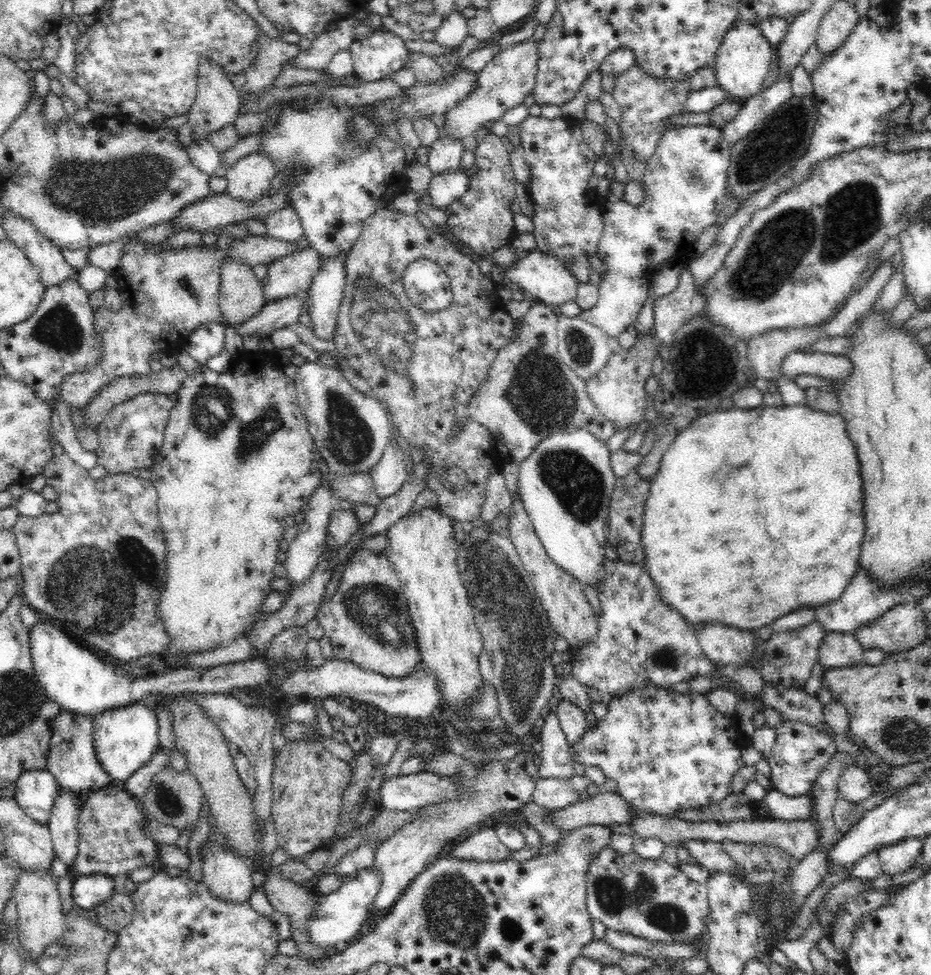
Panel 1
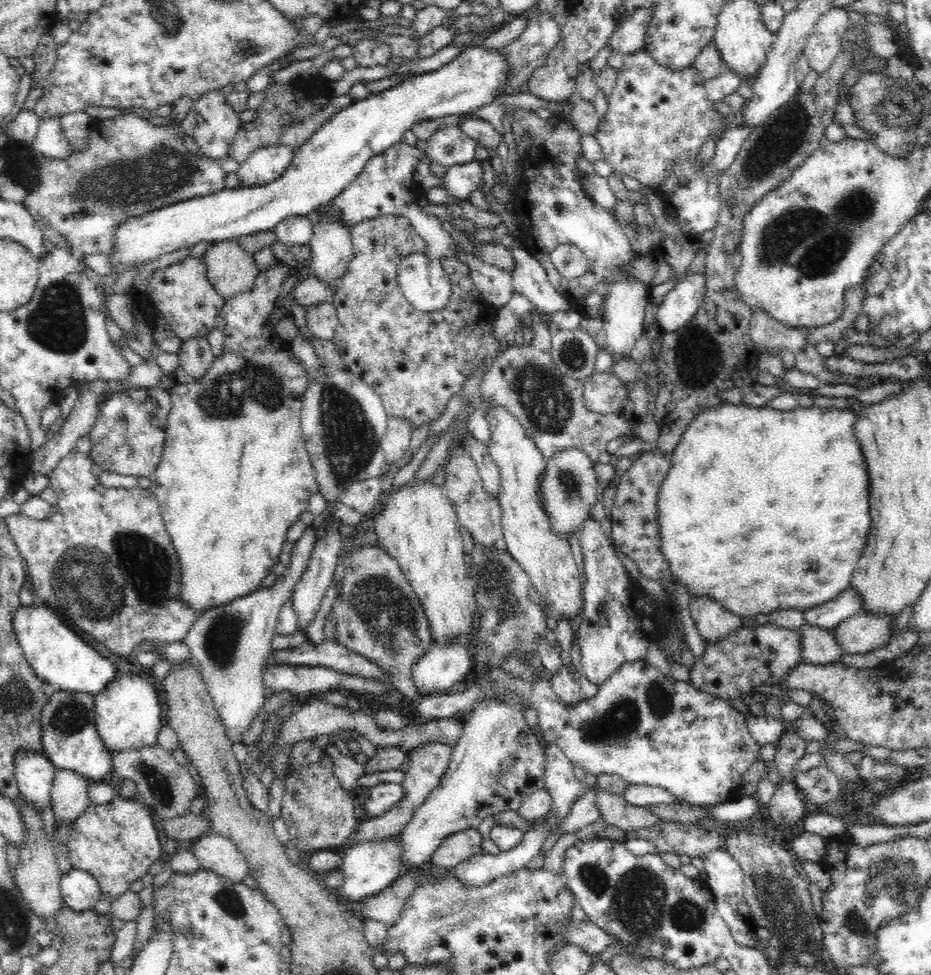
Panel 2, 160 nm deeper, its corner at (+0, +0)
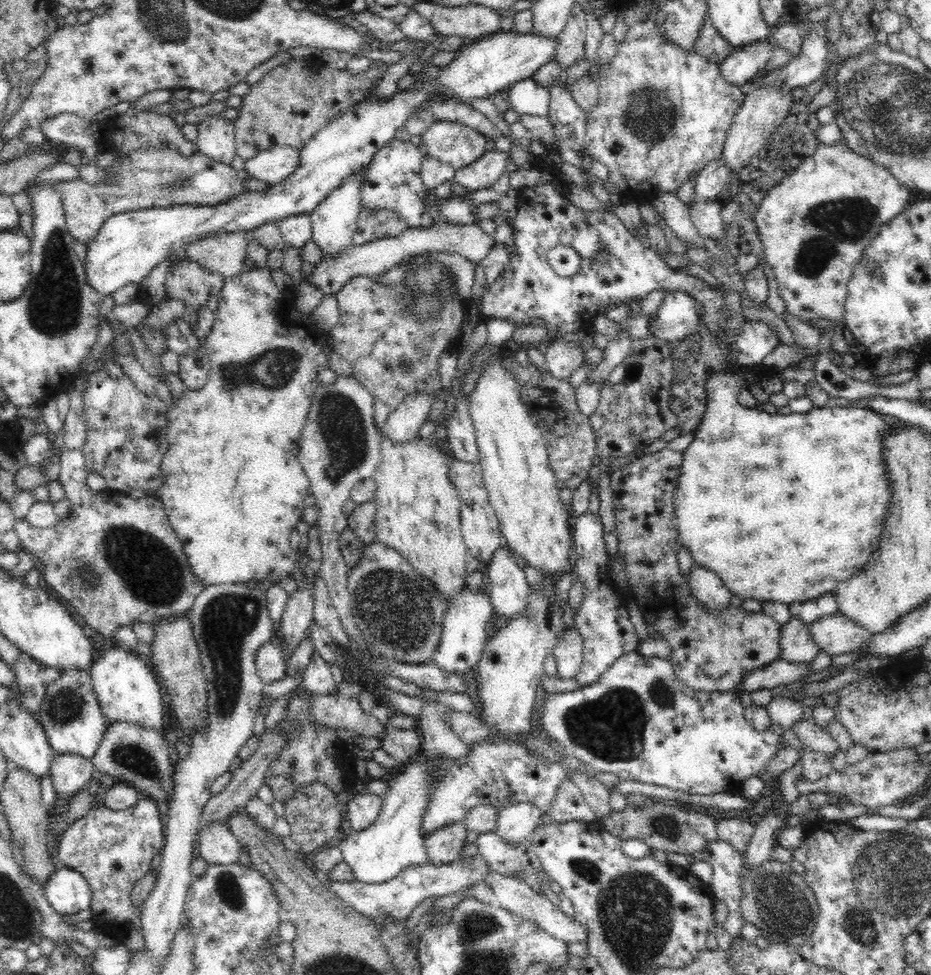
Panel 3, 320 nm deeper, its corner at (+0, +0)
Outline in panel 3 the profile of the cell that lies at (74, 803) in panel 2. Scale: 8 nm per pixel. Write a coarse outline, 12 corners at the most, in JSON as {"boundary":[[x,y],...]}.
{"boundary":[[55,754],[49,774],[54,790],[71,803],[90,782],[93,762]]}

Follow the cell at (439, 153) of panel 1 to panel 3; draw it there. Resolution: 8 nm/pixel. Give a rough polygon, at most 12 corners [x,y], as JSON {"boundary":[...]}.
{"boundary":[[436,120],[421,136],[428,156],[462,170],[486,152],[486,137]]}

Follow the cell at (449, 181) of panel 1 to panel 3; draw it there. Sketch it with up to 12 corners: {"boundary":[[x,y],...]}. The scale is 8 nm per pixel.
{"boundary":[[486,151],[458,169],[454,183],[471,192],[491,188],[508,166],[508,152]]}

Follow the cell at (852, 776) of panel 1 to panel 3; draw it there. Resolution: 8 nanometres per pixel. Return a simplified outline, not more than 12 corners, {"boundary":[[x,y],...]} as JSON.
{"boundary":[[812,718],[799,719],[788,731],[803,746],[827,754],[838,749],[834,738]]}

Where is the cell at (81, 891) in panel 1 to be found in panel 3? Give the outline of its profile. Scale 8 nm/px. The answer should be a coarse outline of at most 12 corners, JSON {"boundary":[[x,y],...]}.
{"boundary":[[60,866],[43,887],[60,914],[89,908],[90,885]]}

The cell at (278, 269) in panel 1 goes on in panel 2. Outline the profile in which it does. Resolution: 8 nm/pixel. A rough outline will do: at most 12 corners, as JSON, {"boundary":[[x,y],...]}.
{"boundary":[[277,260],[173,384],[150,474],[198,616],[262,587],[319,492]]}

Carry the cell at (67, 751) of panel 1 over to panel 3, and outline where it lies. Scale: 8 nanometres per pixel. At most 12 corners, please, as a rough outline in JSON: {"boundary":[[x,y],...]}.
{"boundary":[[86,670],[62,672],[38,714],[54,754],[91,760],[108,726]]}

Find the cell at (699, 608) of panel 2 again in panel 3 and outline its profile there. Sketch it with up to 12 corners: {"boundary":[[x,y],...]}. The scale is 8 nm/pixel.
{"boundary":[[694,563],[688,583],[706,611],[731,604],[712,570]]}

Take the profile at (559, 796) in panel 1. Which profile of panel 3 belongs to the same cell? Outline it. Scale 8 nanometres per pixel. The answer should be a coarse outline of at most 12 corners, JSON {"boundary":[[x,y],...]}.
{"boundary":[[530,803],[497,806],[493,833],[529,839],[544,812]]}

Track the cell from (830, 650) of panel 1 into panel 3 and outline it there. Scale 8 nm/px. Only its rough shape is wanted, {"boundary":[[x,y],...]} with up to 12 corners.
{"boundary":[[792,617],[780,625],[780,659],[810,663],[820,652],[808,624]]}

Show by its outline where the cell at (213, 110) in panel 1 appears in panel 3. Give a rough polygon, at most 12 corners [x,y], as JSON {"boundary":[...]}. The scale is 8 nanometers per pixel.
{"boundary":[[208,114],[197,149],[230,165],[237,155],[233,121]]}

